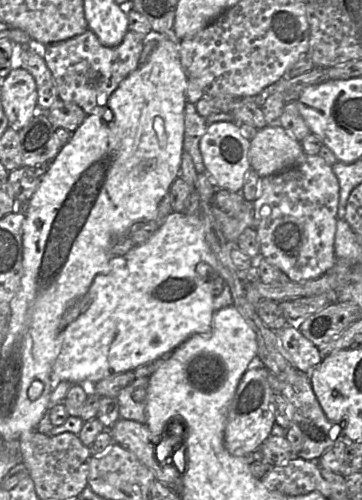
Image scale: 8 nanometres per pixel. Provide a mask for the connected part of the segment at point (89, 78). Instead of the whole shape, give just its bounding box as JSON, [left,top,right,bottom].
[41,29,145,115]

